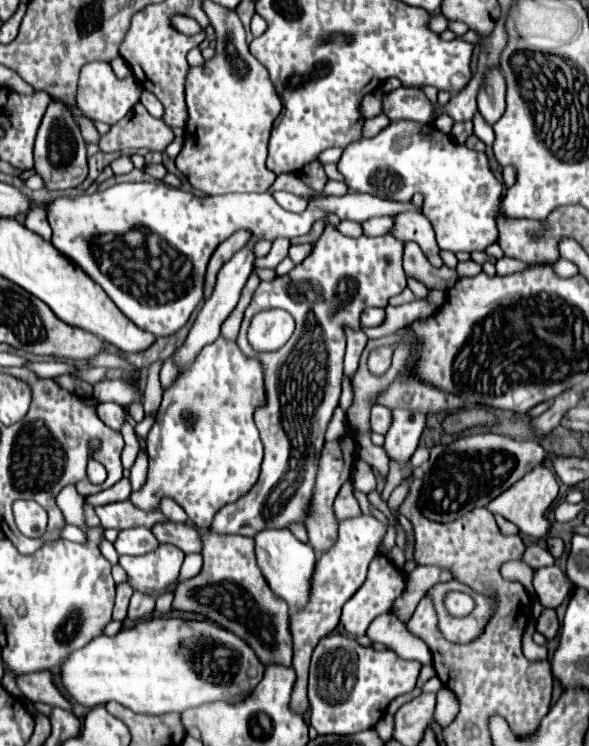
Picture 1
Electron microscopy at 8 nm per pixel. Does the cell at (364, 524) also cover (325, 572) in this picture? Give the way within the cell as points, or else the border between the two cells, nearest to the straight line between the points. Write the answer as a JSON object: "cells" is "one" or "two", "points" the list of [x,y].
{"cells":"one","points":[[351,536]]}

